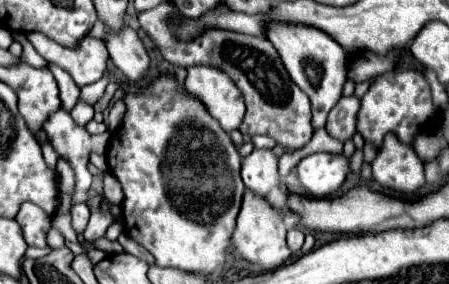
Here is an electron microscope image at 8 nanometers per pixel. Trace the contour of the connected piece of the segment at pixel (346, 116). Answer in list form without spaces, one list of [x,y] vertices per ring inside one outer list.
[[[355,96],[341,98],[335,104],[335,108],[329,112],[329,118],[327,118],[325,130],[329,132],[329,136],[333,136],[335,140],[341,140],[341,142],[353,138],[357,110],[359,110],[359,98],[355,98]]]

